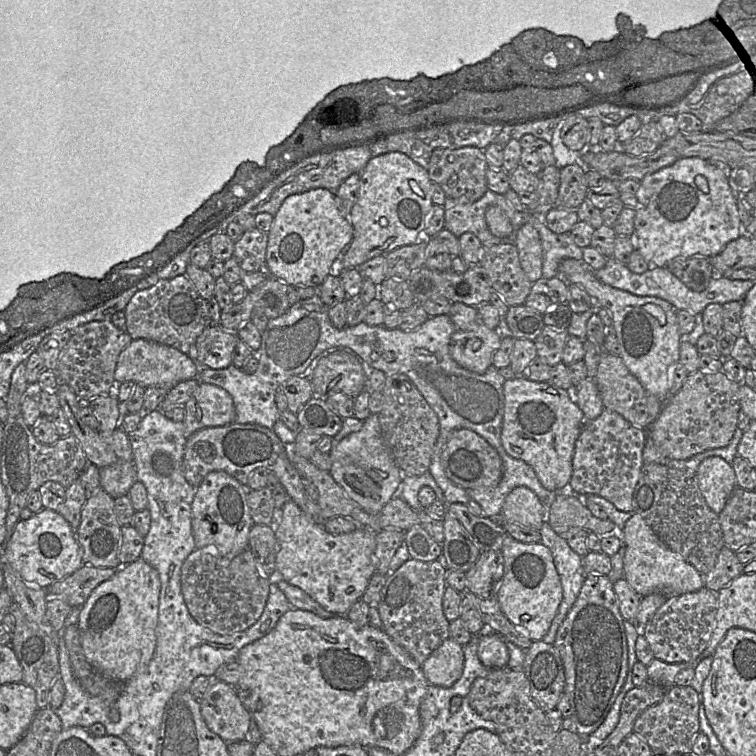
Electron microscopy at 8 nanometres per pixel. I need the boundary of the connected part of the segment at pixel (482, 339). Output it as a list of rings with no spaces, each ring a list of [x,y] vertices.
[[[479,322],[466,330],[456,330],[451,335],[449,350],[459,366],[483,374],[492,366],[492,357],[500,344],[501,338],[495,330]]]

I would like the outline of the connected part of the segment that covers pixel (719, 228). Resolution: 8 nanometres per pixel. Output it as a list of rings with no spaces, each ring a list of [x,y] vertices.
[[[698,157],[679,158],[672,165],[664,167],[644,177],[640,181],[637,199],[639,201],[639,205],[635,210],[633,239],[635,242],[635,249],[639,251],[650,267],[665,268],[667,264],[675,258],[690,258],[693,256],[705,256],[706,258],[712,258],[720,254],[728,243],[740,237],[739,226],[741,225],[741,219],[739,216],[737,201],[732,194],[728,177],[710,161]]]

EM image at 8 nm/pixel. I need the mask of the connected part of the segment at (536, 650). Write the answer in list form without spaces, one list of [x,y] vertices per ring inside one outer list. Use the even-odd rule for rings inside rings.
[[[534,641],[525,651],[522,670],[530,686],[531,696],[543,712],[554,710],[564,694],[565,671],[553,644]]]

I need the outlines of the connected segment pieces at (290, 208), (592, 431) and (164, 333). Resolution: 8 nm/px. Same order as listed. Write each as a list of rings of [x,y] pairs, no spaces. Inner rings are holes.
[[[316,188],[287,197],[273,217],[268,232],[266,263],[272,277],[292,286],[315,287],[324,282],[333,270],[333,263],[353,239],[353,227],[349,217],[343,216],[336,204],[336,196],[324,188]]]
[[[604,409],[599,417],[585,421],[575,443],[572,458],[572,475],[569,487],[578,496],[596,495],[609,501],[620,512],[633,510],[632,496],[643,466],[642,452],[645,447],[646,433],[631,425],[621,415]]]
[[[184,274],[171,279],[160,280],[149,288],[137,291],[125,307],[124,313],[126,329],[132,339],[146,339],[171,346],[185,353],[192,360],[196,357],[197,338],[206,327],[212,325],[207,301],[198,294],[194,284]]]

